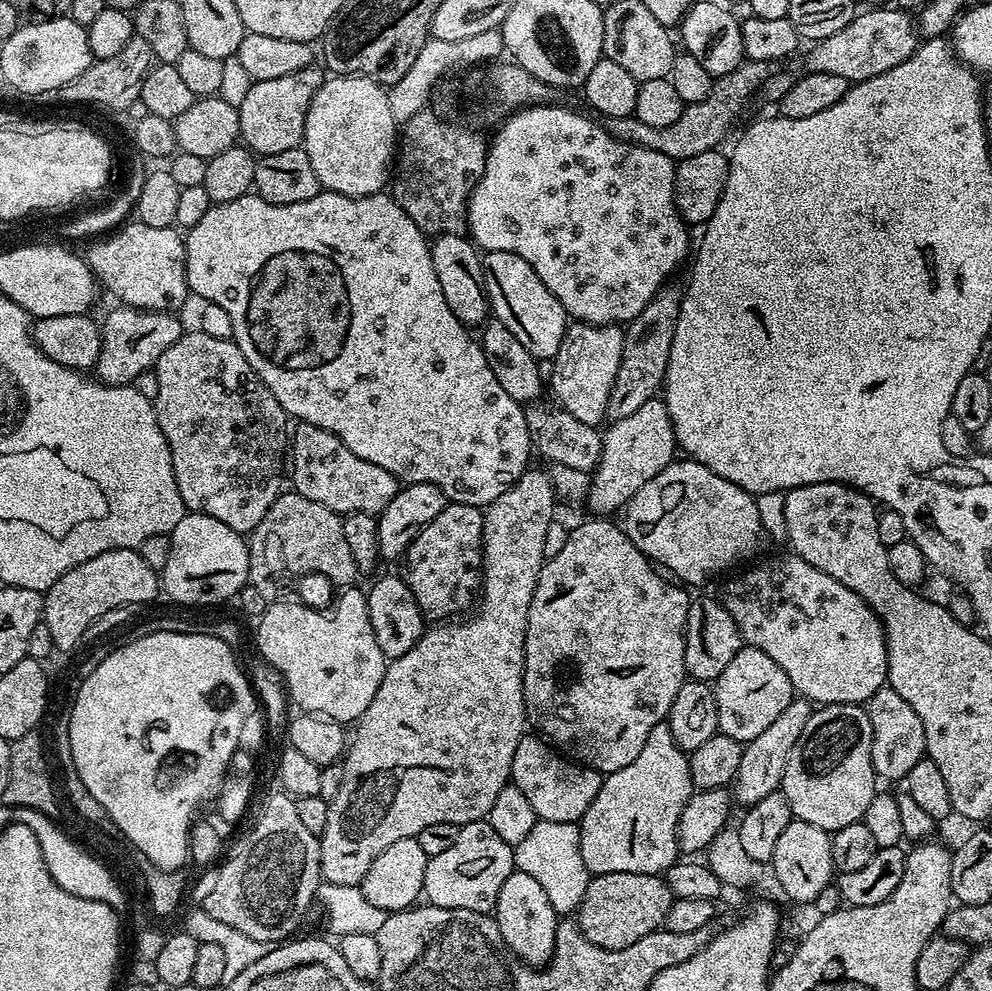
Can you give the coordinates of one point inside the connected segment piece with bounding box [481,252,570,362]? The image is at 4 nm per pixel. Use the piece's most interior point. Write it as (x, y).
(517, 297)

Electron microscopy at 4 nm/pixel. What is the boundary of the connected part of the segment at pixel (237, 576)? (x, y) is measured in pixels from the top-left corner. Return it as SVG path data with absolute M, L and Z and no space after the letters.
M188 512L170 534L170 558L162 573L162 592L176 604L220 604L239 597L248 583L248 542L226 522Z

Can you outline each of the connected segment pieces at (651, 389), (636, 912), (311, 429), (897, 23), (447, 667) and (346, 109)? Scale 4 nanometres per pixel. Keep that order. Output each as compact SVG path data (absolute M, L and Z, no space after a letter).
M675 282L663 284L654 294L654 298L650 298L650 302L642 308L642 314L627 321L624 328L622 362L618 362L618 378L614 378L614 390L610 390L610 402L606 406L606 417L609 421L629 417L630 414L634 414L634 410L646 406L646 402L663 389L666 366L670 362L670 346L674 346L674 330L678 330L678 314L683 297L684 288L681 285L678 286Z
M602 874L589 879L584 901L578 909L582 934L594 946L606 950L622 950L634 946L646 934L657 931L667 921L674 897L663 875Z
M303 422L297 423L290 432L290 476L291 472L291 487L295 492L302 494L302 498L310 498L310 502L326 506L326 510L339 512L341 517L355 512L376 516L394 502L394 494L402 487L390 470L358 458L333 432Z
M890 6L874 8L857 13L850 25L829 38L817 41L811 47L813 49L808 54L805 67L810 72L838 74L849 83L860 83L901 65L916 52L919 44L918 26L909 11Z
M536 466L529 467L523 472L494 502L483 509L484 514L484 563L482 565L482 583L478 589L478 603L474 611L467 618L459 622L440 622L429 627L418 638L418 642L402 658L387 661L382 686L378 686L378 694L370 701L370 706L355 721L356 733L351 733L350 743L343 757L344 773L342 774L342 786L338 786L338 794L328 801L328 813L326 814L326 830L318 838L320 841L320 874L324 884L337 884L338 886L359 886L366 878L366 870L386 850L386 846L394 846L394 842L402 842L402 838L414 838L426 826L434 826L437 822L450 822L451 824L469 824L475 820L485 819L498 799L498 793L505 788L512 778L512 763L514 762L514 750L518 750L518 742L526 734L529 727L528 711L524 705L524 655L526 654L526 626L530 614L530 602L534 598L536 583L540 577L540 569L543 568L546 550L546 530L554 523L552 516L556 512L558 497L552 480L547 471L539 472Z
M340 74L328 79L311 100L302 147L325 191L350 197L377 195L387 187L398 156L398 125L390 114L387 89L368 76Z

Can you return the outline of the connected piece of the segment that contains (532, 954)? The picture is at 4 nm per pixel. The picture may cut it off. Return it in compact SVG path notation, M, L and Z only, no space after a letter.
M514 871L510 878L506 878L502 890L498 890L498 902L494 909L494 919L498 930L502 930L502 938L506 946L512 948L512 952L523 964L531 964L533 968L542 968L552 959L552 951L556 945L556 925L558 923L558 913L554 906L550 906L550 898L546 898L546 890L542 890L542 885L530 874L522 874Z

